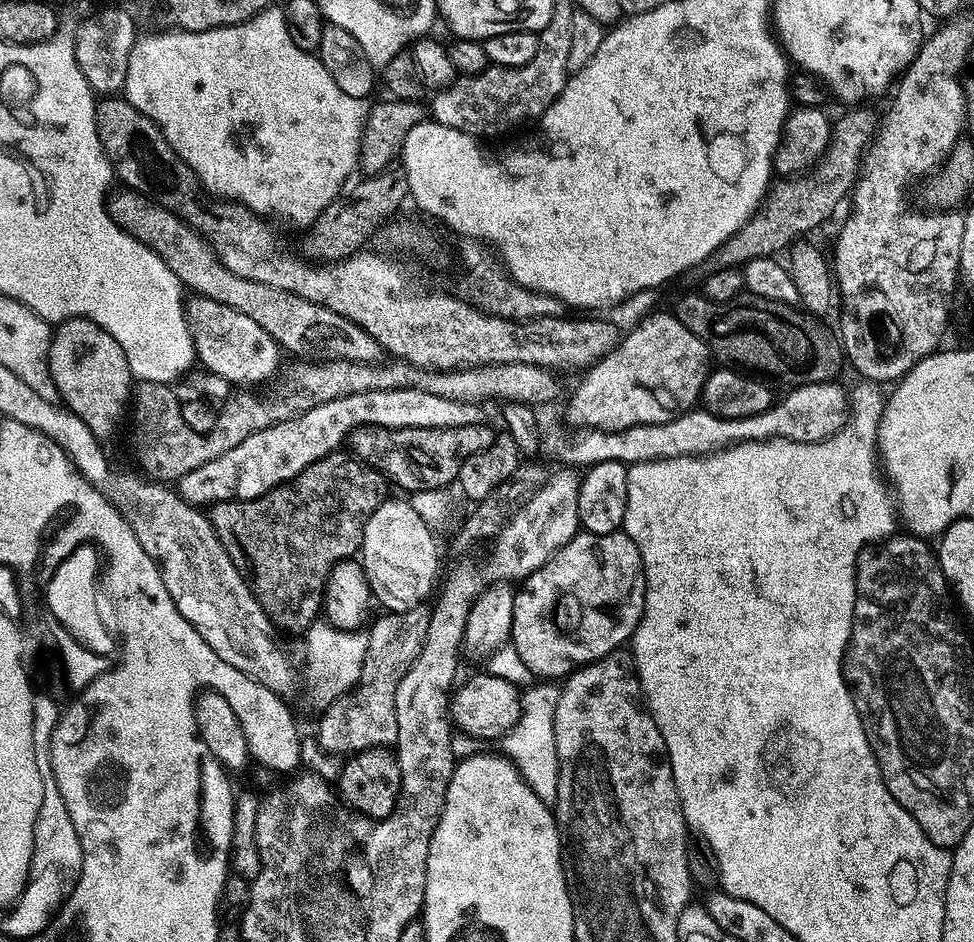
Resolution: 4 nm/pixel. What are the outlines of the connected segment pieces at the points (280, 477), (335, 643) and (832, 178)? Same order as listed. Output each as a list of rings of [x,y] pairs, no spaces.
[[[417,388],[346,394],[342,398],[322,402],[322,406],[314,406],[314,410],[306,410],[301,416],[250,434],[250,438],[238,446],[182,477],[178,481],[178,495],[193,506],[211,506],[227,500],[253,500],[294,479],[299,472],[306,470],[306,466],[318,462],[318,458],[337,451],[343,445],[340,443],[343,440],[345,443],[352,431],[363,424],[383,428],[457,428],[481,423],[480,411],[477,405],[438,398],[438,394]]]
[[[317,622],[309,626],[306,639],[308,645],[304,648],[304,672],[302,668],[302,692],[308,695],[308,700],[317,710],[328,708],[339,696],[355,689],[362,674],[362,666],[368,649],[368,633],[364,630],[348,632],[345,628],[335,628],[327,622]]]
[[[849,107],[848,113],[840,121],[835,121],[824,155],[807,172],[791,178],[777,179],[769,187],[756,213],[733,236],[726,238],[722,246],[718,246],[704,259],[702,268],[705,273],[740,268],[748,261],[763,256],[775,257],[780,254],[778,252],[784,252],[794,241],[803,237],[800,236],[803,232],[808,232],[831,218],[832,211],[844,199],[845,203],[855,188],[856,178],[860,175],[860,162],[876,134],[877,117],[872,117],[864,108],[867,107]]]

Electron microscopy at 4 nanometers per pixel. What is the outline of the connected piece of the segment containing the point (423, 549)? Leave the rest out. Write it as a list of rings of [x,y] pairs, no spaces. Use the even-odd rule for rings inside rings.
[[[386,498],[363,528],[363,546],[360,551],[360,562],[367,574],[368,585],[375,601],[383,605],[385,611],[404,613],[419,607],[431,592],[438,572],[438,548],[436,540],[426,524],[423,513],[413,507],[409,499]]]

